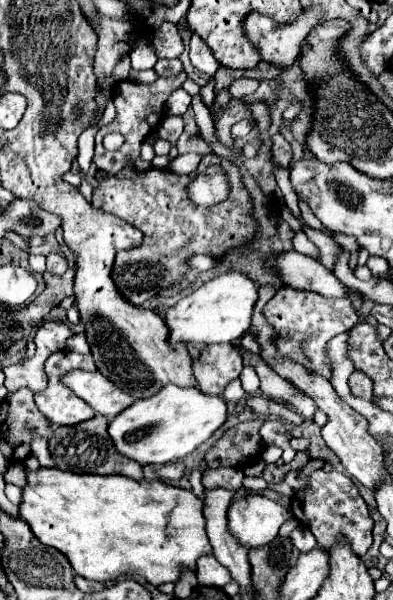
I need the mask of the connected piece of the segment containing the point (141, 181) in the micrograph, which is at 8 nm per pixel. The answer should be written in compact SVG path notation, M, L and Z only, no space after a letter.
M216 157L216 165L228 171L232 191L224 203L212 209L194 207L186 197L188 177L176 175L172 171L156 167L138 171L128 165L118 173L106 173L102 179L98 179L98 187L92 191L92 205L126 219L144 235L136 249L124 249L116 255L112 269L116 287L134 305L142 305L144 301L160 295L164 289L178 285L190 271L190 265L186 265L188 257L220 257L228 249L248 245L256 237L258 223L252 217L252 199L242 183L238 167L224 157Z

